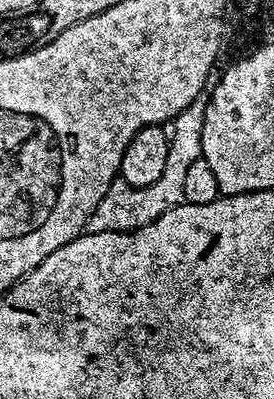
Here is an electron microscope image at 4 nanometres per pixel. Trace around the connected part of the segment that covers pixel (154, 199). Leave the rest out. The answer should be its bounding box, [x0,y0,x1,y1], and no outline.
[85,99,206,233]

